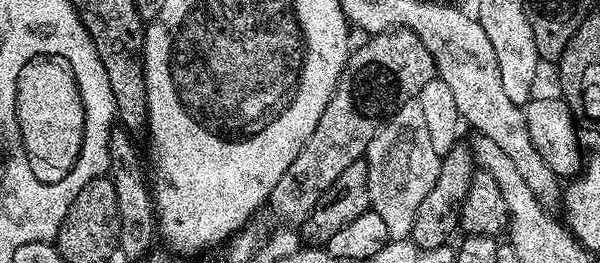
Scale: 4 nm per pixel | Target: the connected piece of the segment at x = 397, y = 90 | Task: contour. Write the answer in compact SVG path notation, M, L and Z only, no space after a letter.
M388 30L365 40L367 42L347 58L334 95L324 108L324 116L320 116L320 124L316 124L316 132L308 136L304 148L300 148L300 156L288 164L288 172L284 172L276 188L272 188L268 210L279 218L279 223L304 221L336 176L365 155L378 129L404 103L417 98L420 88L436 76L428 48L424 48L420 36L411 30Z

